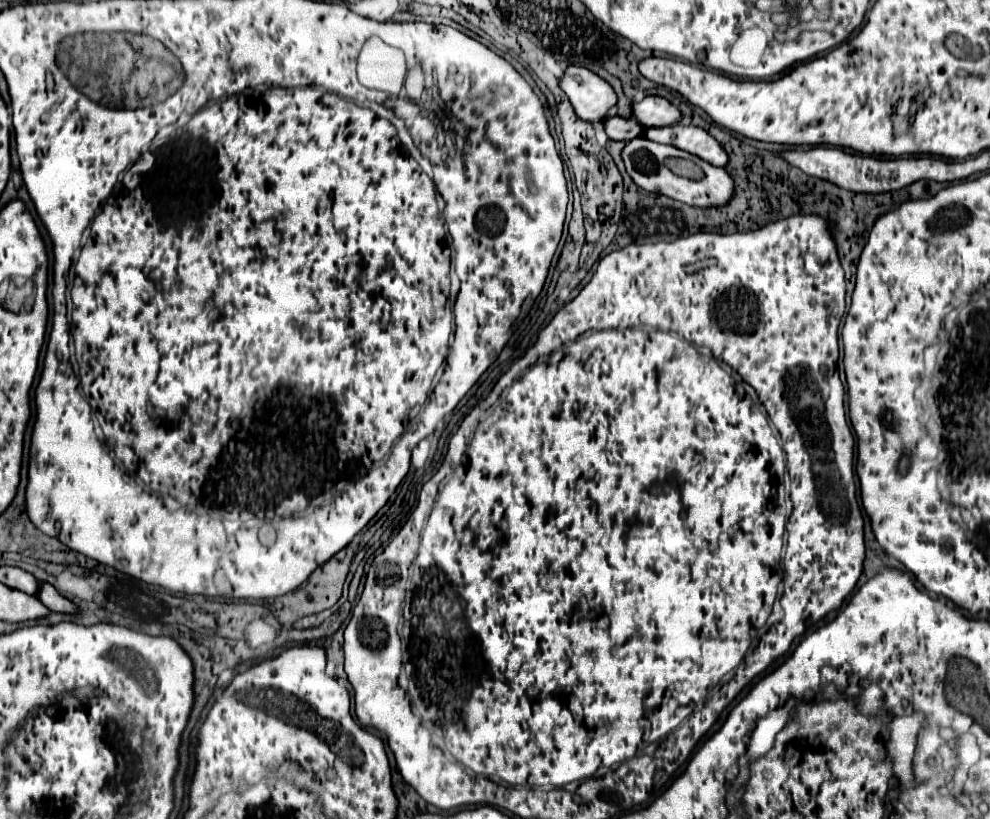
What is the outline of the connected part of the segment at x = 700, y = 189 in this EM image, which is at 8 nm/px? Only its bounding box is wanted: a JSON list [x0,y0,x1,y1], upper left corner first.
[621,137,733,207]

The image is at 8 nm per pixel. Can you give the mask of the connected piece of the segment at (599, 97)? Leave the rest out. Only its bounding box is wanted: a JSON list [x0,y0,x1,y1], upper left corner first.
[559,65,617,121]

